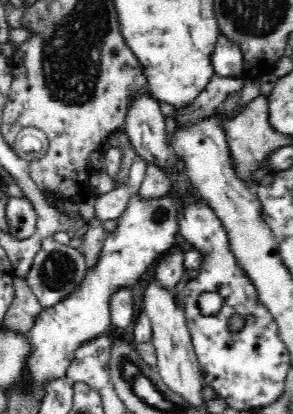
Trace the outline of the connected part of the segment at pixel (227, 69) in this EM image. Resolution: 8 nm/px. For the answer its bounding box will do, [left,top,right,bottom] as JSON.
[211,33,243,77]

